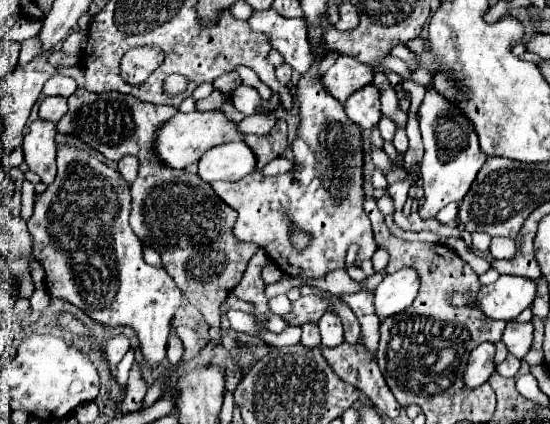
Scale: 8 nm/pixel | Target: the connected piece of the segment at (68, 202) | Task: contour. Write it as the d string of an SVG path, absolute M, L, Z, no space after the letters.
M68 145L58 147L58 173L54 183L38 197L34 215L28 221L34 259L44 267L46 289L52 297L64 299L82 309L92 321L104 327L130 327L140 343L146 365L154 371L166 357L170 321L182 305L182 291L162 267L146 265L142 259L142 241L128 225L130 185L122 175L96 157Z

